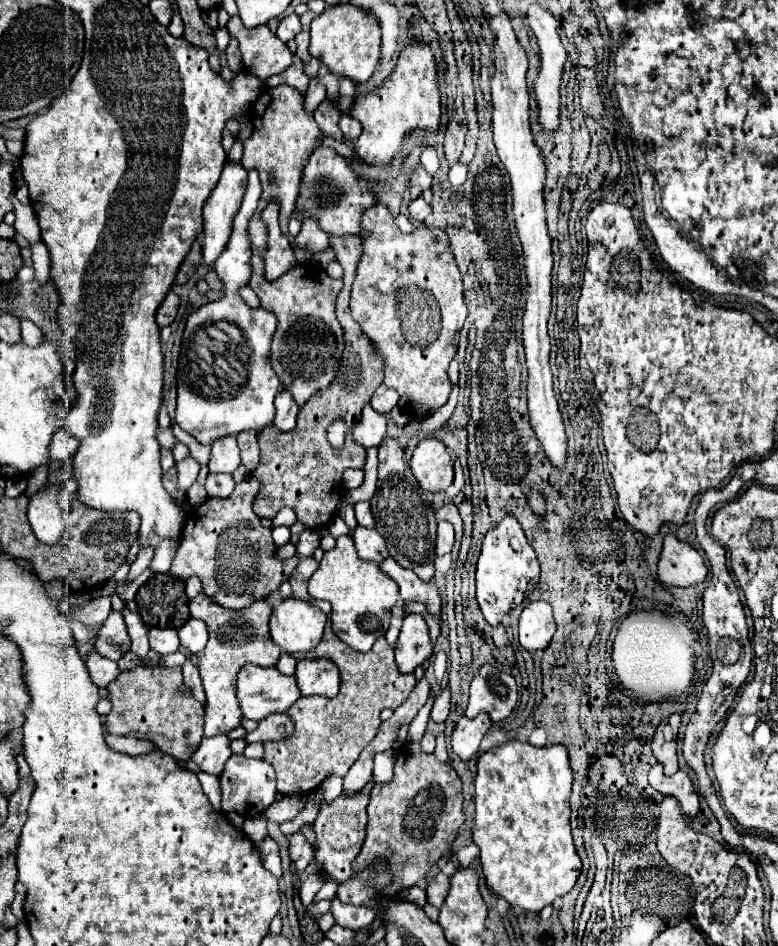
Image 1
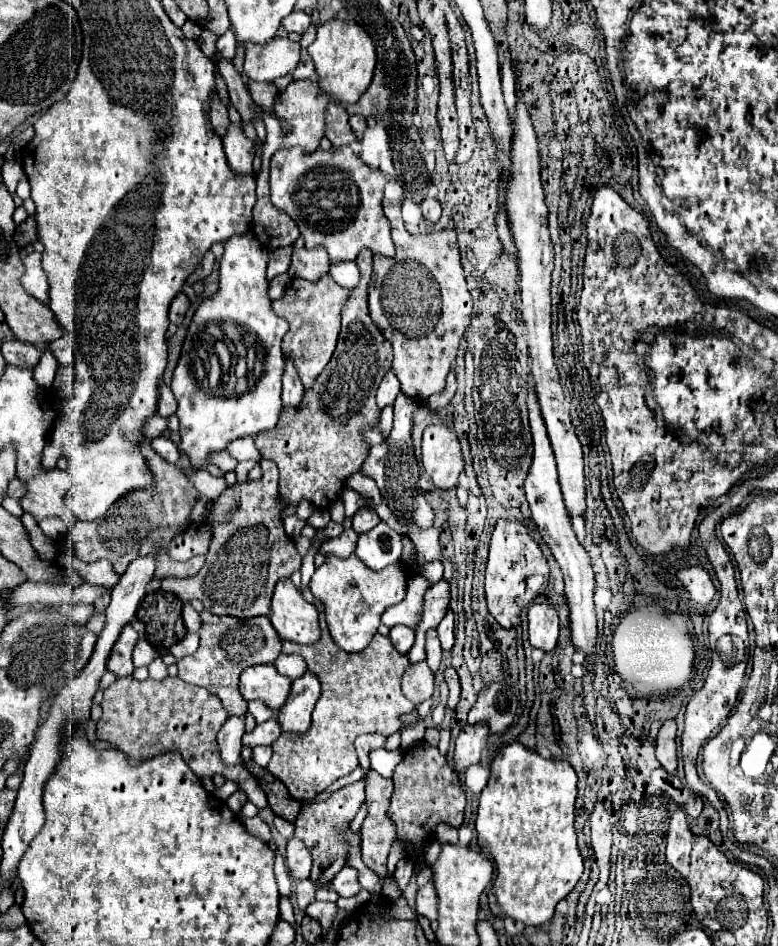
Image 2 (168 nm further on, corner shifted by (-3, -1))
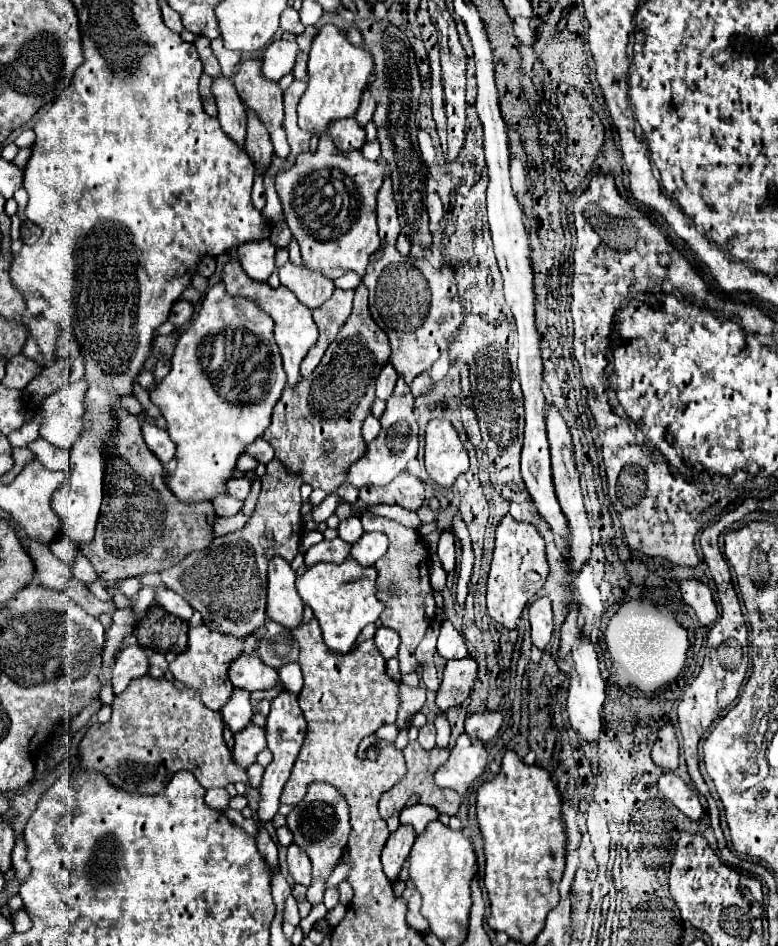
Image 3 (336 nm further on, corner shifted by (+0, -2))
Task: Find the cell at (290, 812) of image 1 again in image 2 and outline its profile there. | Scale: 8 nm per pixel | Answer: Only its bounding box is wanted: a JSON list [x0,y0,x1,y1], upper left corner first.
[98,675,266,809]

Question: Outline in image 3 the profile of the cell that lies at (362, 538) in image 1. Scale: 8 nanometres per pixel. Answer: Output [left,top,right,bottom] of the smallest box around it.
[351,532,389,566]

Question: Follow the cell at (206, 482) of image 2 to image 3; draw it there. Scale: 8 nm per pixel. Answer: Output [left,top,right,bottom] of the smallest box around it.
[227,478,251,500]

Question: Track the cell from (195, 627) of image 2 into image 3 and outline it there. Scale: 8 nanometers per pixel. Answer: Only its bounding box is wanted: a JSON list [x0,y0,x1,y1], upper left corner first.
[155,586,193,620]

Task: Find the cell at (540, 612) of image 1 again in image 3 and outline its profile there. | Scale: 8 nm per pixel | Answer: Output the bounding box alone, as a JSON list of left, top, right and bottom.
[529,598,553,650]

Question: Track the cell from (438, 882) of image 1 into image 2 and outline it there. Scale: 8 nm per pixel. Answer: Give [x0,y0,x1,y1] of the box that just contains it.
[416,883,438,921]

